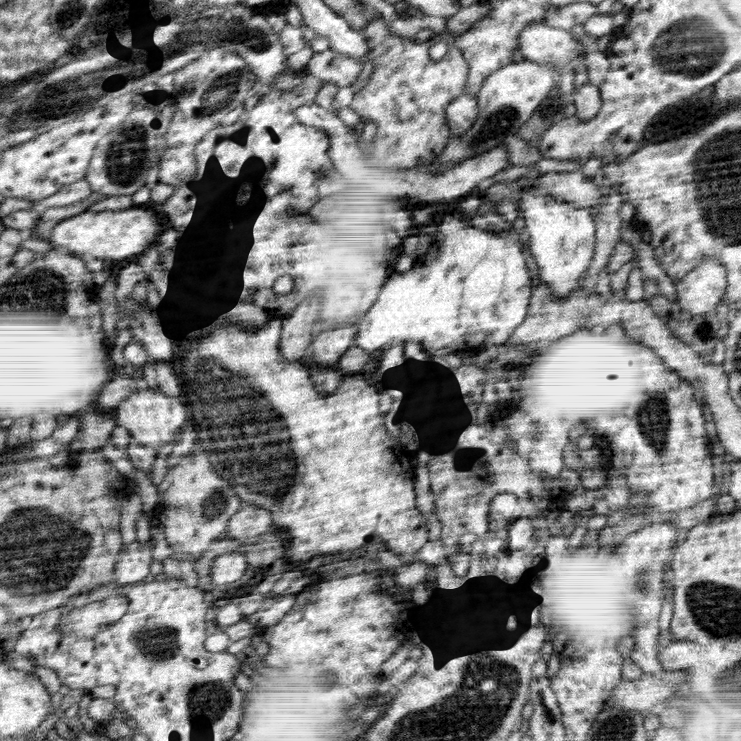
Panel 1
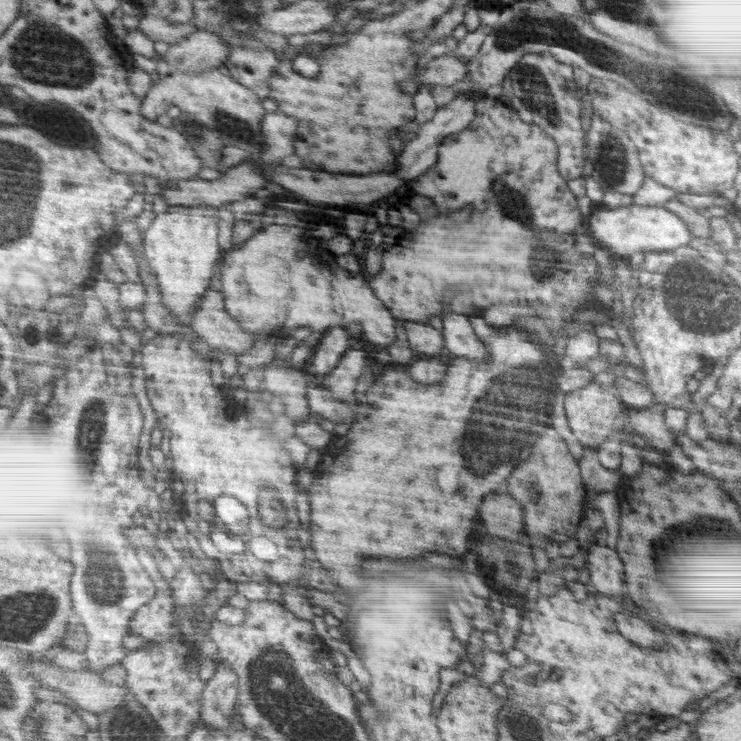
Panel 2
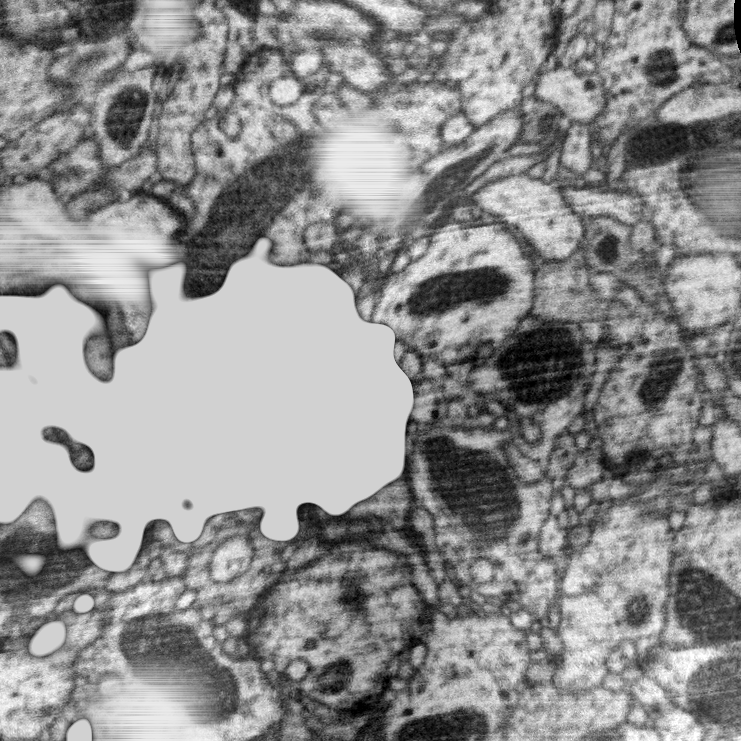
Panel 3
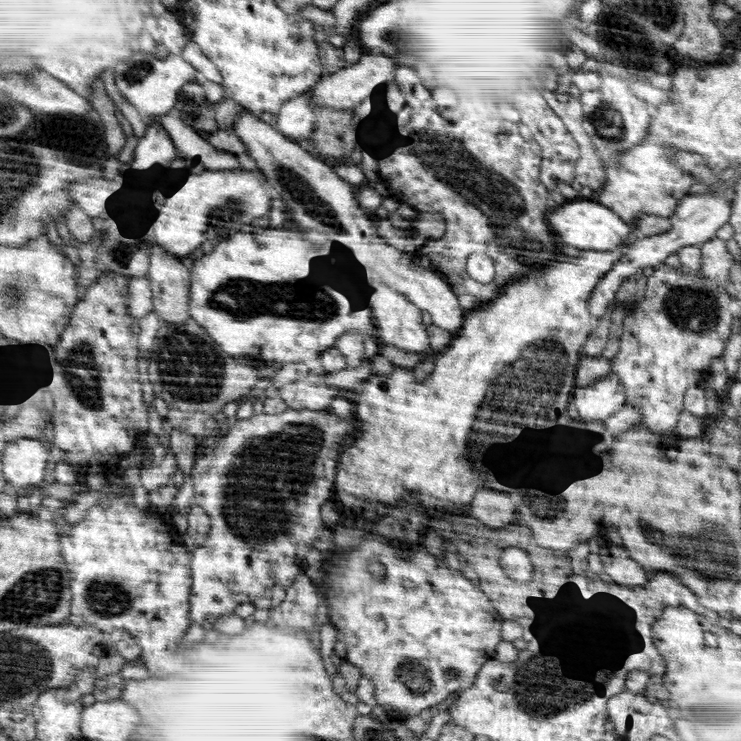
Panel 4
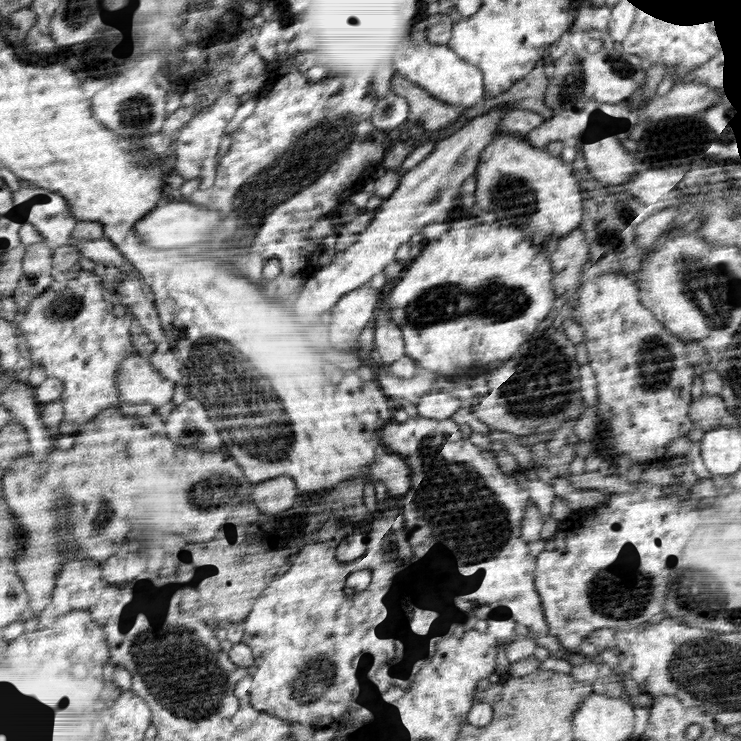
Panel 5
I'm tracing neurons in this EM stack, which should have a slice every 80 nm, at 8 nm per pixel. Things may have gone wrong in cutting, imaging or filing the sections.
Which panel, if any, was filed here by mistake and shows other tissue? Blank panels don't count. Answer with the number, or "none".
none

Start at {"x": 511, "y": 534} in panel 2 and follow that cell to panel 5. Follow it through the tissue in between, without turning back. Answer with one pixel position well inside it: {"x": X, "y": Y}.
{"x": 278, "y": 495}

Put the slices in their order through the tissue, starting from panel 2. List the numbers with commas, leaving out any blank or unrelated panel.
2, 1, 3, 4, 5

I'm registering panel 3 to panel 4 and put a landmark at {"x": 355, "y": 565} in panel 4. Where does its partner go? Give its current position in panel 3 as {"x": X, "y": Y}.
{"x": 395, "y": 562}

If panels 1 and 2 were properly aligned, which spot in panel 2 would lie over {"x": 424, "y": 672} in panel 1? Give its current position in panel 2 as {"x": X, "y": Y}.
{"x": 335, "y": 677}

